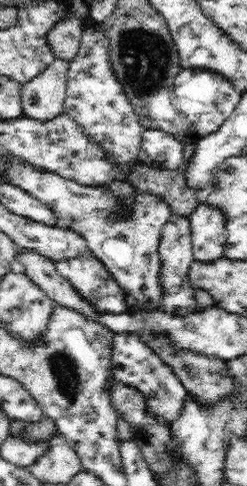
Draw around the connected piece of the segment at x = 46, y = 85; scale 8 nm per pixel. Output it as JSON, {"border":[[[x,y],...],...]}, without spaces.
{"border":[[[55,59],[43,73],[22,84],[23,115],[34,120],[49,121],[63,114],[69,67],[71,62]]]}

